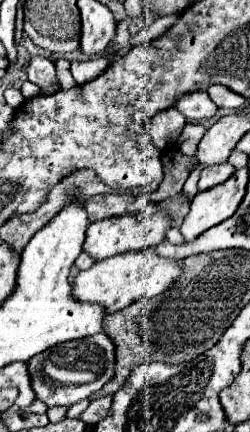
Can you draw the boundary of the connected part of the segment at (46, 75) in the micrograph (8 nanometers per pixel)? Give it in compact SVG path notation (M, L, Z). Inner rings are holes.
M32 57L30 67L28 67L28 81L36 83L40 89L48 87L56 79L56 65L48 57Z

